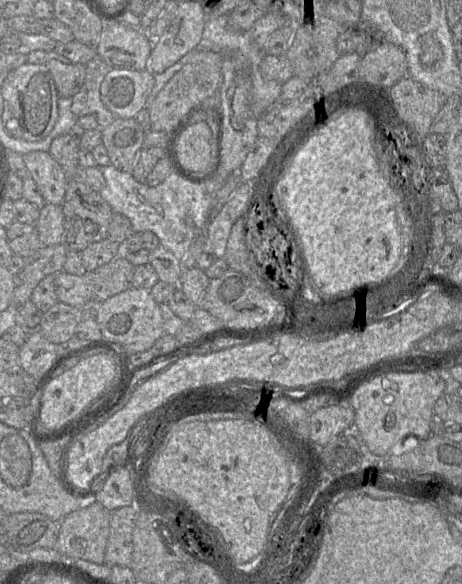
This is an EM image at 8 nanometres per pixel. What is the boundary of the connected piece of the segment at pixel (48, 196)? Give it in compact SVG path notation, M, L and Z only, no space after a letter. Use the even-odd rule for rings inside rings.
M32 151L23 160L45 203L62 205L67 189L67 175L49 152Z

